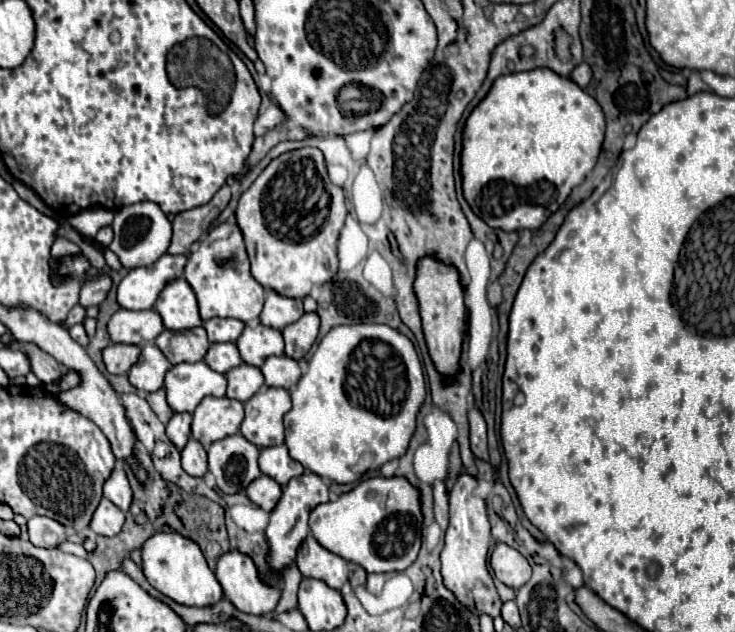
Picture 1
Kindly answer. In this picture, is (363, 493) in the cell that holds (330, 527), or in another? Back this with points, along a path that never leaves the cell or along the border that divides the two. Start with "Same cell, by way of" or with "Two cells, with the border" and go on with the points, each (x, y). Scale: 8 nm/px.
Same cell, by way of (351, 512)

